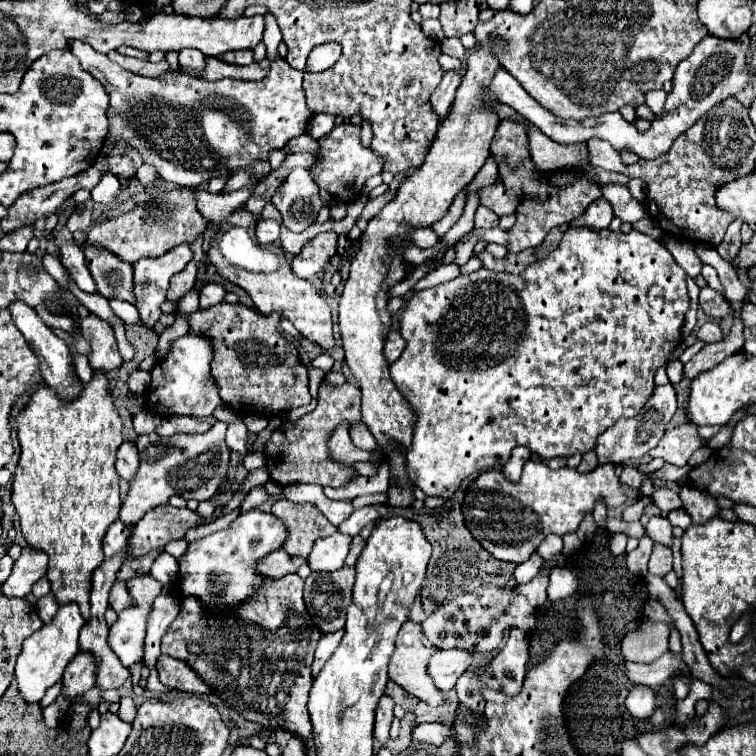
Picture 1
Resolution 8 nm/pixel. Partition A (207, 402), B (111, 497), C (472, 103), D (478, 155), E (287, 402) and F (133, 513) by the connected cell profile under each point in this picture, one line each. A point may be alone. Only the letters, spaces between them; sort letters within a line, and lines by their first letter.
A
B
C D
E
F

